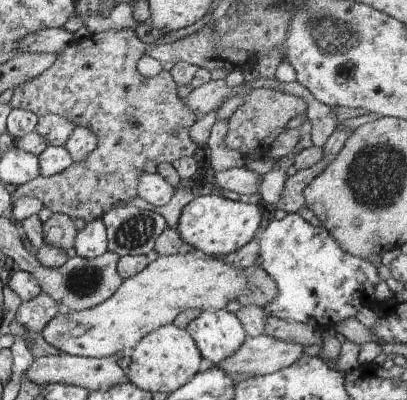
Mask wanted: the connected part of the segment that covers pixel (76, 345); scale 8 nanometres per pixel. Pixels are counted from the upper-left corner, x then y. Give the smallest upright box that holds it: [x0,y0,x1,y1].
[42,250,246,358]

